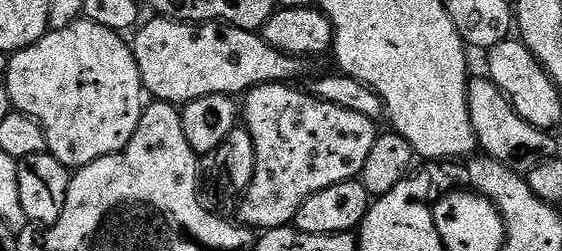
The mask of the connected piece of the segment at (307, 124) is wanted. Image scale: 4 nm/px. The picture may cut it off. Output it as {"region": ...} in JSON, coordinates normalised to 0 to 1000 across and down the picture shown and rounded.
{"region":[[[511,331],[459,339],[445,355],[429,402],[429,482],[443,522],[454,590],[454,677],[450,729],[440,749],[440,781],[425,809],[422,837],[423,892],[440,900],[448,920],[477,912],[509,912],[536,841],[536,809],[578,745],[600,729],[633,717],[657,633],[657,602],[671,542],[669,486],[635,458],[635,442],[614,442],[593,410],[578,410],[553,382],[552,367],[532,359]]]}

